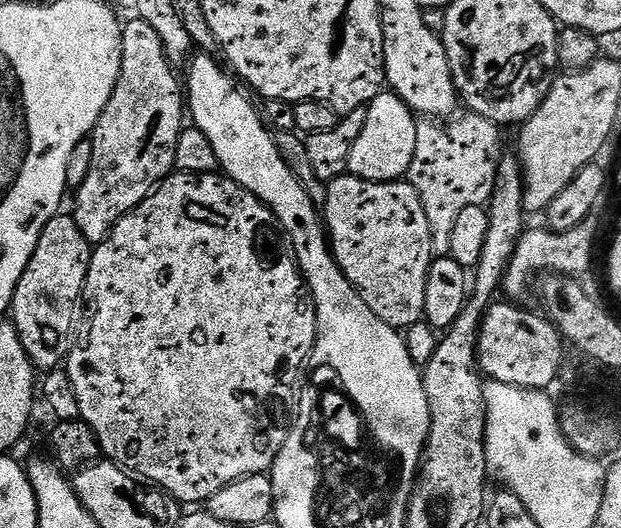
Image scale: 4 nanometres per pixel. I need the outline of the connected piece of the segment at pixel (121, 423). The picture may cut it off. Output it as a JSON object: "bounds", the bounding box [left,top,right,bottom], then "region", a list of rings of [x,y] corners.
{"bounds":[64,173,318,504],"region":[[[171,173],[155,187],[135,211],[130,211],[110,230],[110,236],[93,248],[86,274],[84,304],[90,314],[86,344],[75,342],[64,370],[72,377],[76,401],[80,401],[80,419],[93,429],[101,454],[111,463],[141,477],[147,484],[166,492],[179,504],[205,504],[224,485],[249,475],[269,472],[286,440],[287,428],[270,419],[266,402],[278,390],[282,367],[295,369],[307,362],[313,351],[318,326],[314,298],[298,267],[287,240],[272,212],[252,193],[245,191],[225,174],[188,175]]]}

